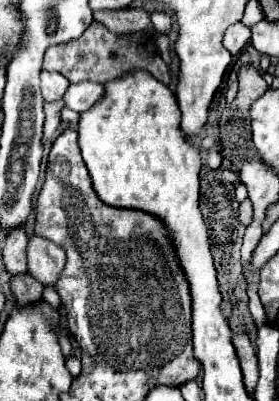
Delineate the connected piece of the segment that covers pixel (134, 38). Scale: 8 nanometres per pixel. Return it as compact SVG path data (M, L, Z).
M93 21L83 37L67 43L59 43L47 49L43 69L47 71L57 71L63 77L69 79L69 83L79 83L79 81L97 81L97 83L107 83L117 77L121 77L127 71L135 69L145 69L149 71L155 79L161 83L169 83L169 67L165 61L159 59L159 53L155 49L153 37L147 33L131 33L131 35L113 35L109 33L101 23Z

